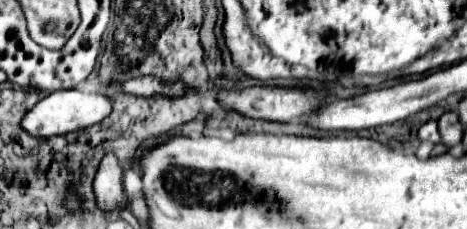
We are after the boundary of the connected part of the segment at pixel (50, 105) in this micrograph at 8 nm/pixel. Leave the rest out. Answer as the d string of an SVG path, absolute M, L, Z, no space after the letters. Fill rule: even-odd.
M59 90L49 96L45 96L39 104L35 104L33 110L27 112L23 118L21 126L31 134L31 136L57 136L57 134L67 134L73 130L81 130L87 126L93 126L107 118L113 110L111 100L105 94L87 94L79 90Z

